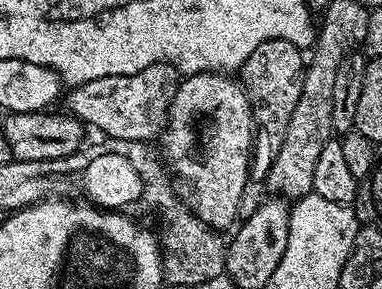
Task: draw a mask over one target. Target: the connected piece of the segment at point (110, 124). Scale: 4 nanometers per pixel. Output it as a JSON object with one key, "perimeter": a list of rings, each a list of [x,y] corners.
{"perimeter":[[[151,64],[134,75],[108,75],[73,86],[65,94],[64,104],[67,112],[87,126],[96,127],[107,138],[148,143],[161,136],[179,82],[179,70],[172,65]]]}

